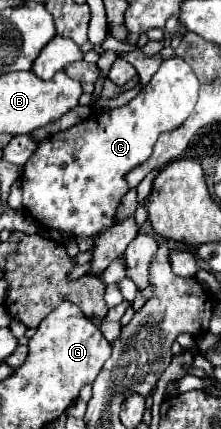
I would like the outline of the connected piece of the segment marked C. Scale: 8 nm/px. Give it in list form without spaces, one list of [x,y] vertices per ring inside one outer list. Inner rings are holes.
[[[180,57],[166,59],[148,85],[124,107],[102,111],[66,131],[38,143],[22,171],[22,205],[42,227],[54,227],[74,237],[96,237],[116,223],[120,199],[126,195],[126,175],[142,165],[160,133],[176,129],[194,109],[198,79]]]

